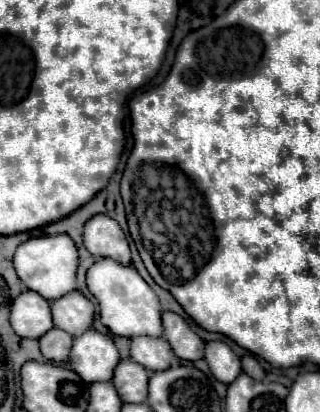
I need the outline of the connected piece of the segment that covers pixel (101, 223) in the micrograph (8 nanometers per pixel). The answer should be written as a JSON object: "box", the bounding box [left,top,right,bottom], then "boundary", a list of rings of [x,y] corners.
{"box":[85,214,131,266],"boundary":[[[97,214],[85,224],[85,248],[93,256],[107,256],[113,258],[119,264],[129,266],[131,264],[131,252],[129,252],[129,242],[117,224],[117,220]]]}

